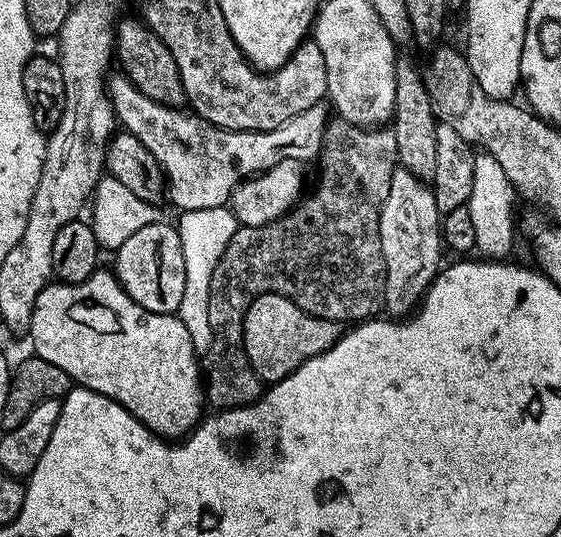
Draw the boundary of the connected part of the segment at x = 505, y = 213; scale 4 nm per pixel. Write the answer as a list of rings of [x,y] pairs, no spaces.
[[[479,151],[474,154],[473,189],[466,203],[469,216],[473,219],[473,228],[477,235],[474,252],[480,258],[502,261],[510,258],[511,248],[515,245],[515,196],[517,190],[509,175],[501,171],[501,163],[493,155]]]

